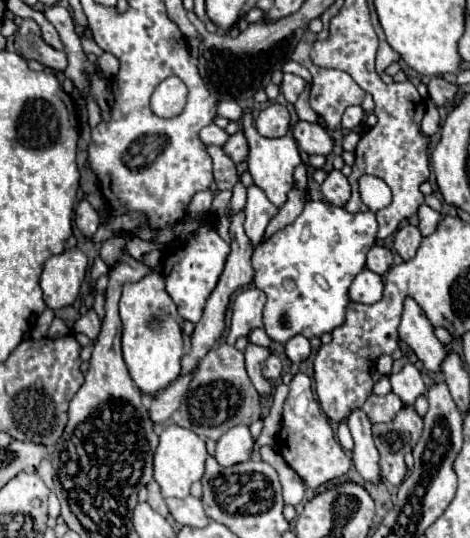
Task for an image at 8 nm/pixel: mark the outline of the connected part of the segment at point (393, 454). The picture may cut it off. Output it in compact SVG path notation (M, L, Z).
M403 408L391 424L375 424L373 436L375 446L381 454L383 478L399 486L405 478L407 466L403 462L405 452L411 452L423 432L423 420L417 416L415 408Z

